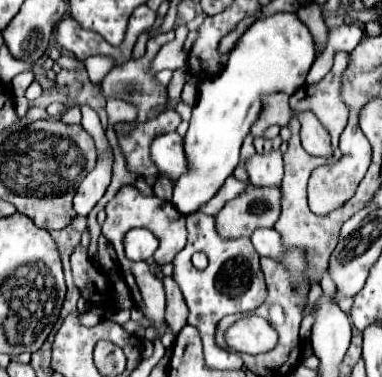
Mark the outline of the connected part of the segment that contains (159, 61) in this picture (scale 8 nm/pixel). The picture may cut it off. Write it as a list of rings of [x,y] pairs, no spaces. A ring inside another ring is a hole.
[[[180,25],[176,27],[176,39],[168,45],[162,47],[162,51],[156,55],[156,59],[152,61],[152,73],[158,73],[162,69],[182,69],[182,71],[188,71],[186,67],[186,55],[180,51],[182,49],[182,43],[186,41],[188,37],[188,27],[186,25]]]

